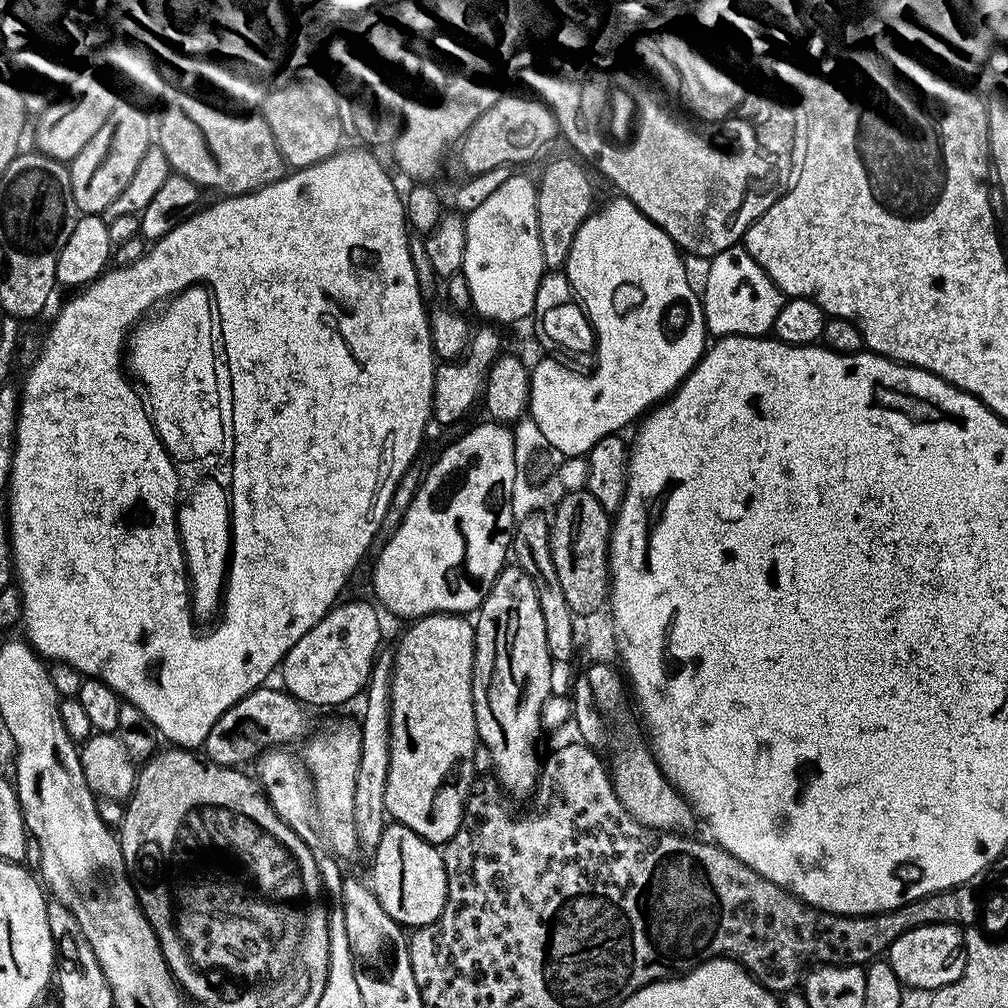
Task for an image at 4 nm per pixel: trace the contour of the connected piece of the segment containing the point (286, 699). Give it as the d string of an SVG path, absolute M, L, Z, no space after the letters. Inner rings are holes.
M261 686L251 694L244 696L218 718L204 740L202 752L214 764L223 768L244 766L244 763L255 761L265 750L273 746L288 746L291 740L303 741L309 735L309 709L294 699L283 687L268 688Z

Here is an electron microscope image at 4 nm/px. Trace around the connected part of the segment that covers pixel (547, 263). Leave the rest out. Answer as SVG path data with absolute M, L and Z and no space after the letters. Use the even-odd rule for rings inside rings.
M575 159L572 160L554 161L541 174L536 184L538 234L542 242L544 267L548 270L560 270L567 265L568 248L572 244L574 234L578 234L578 226L582 226L584 219L594 211L592 180L579 168L581 165Z

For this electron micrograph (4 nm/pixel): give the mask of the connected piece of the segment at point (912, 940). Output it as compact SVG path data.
M927 924L906 930L889 946L886 960L901 985L909 988L945 988L964 974L965 933L956 924Z

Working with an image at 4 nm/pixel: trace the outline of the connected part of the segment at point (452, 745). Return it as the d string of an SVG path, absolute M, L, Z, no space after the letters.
M434 612L431 616L413 619L412 624L404 632L400 646L394 650L392 665L392 747L389 750L389 776L386 778L385 806L387 815L395 823L405 824L414 834L434 845L442 846L464 823L464 807L474 791L476 780L476 715L474 714L474 694L472 693L472 675L474 674L474 658L476 657L476 629L467 615L454 612Z

